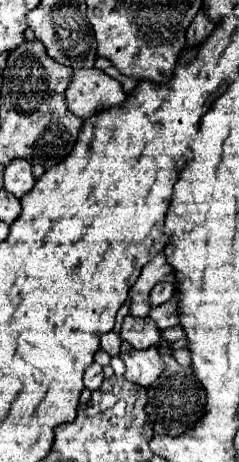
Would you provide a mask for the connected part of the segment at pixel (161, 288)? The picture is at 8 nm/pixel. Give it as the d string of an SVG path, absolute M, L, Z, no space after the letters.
M160 282L156 284L156 288L152 288L150 292L150 306L162 306L164 302L168 302L174 296L174 284L170 282Z

